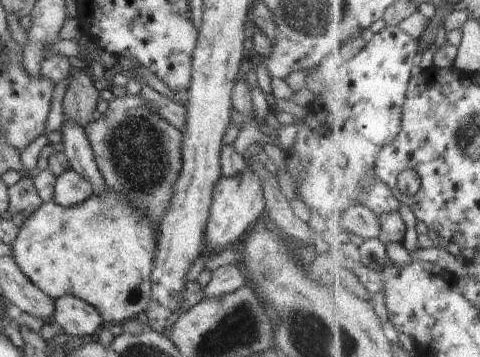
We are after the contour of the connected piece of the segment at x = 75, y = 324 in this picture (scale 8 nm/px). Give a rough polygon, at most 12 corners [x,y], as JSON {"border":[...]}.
{"border":[[73,296],[54,300],[53,322],[72,337],[96,335],[99,312]]}

